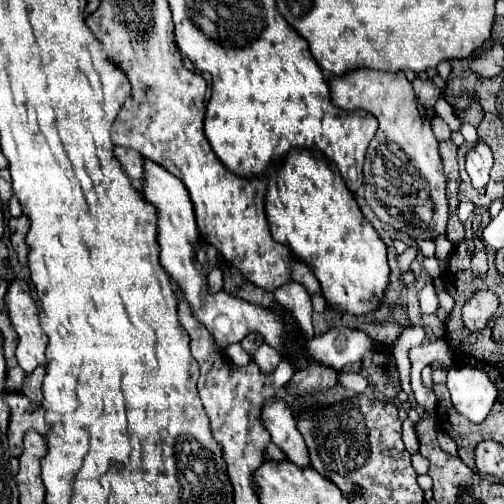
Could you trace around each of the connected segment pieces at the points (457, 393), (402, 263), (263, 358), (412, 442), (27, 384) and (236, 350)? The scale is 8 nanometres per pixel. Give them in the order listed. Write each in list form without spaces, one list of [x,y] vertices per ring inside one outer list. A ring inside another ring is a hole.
[[[452,367],[446,387],[452,395],[454,409],[474,423],[482,423],[498,399],[492,379],[476,367]]]
[[[408,247],[402,255],[398,255],[398,267],[400,267],[400,271],[408,271],[410,269],[410,263],[414,261],[418,257],[418,247]]]
[[[262,343],[254,355],[254,363],[262,369],[262,373],[272,373],[272,369],[280,363],[280,355],[266,343]]]
[[[406,419],[406,421],[402,423],[402,431],[404,431],[402,439],[404,439],[404,445],[406,445],[408,453],[418,453],[418,437],[416,437],[416,433],[414,433],[414,425],[412,425],[410,419]]]
[[[38,367],[30,377],[26,377],[22,385],[22,393],[34,403],[42,403],[42,379],[44,379],[44,367]]]
[[[234,343],[234,345],[230,345],[230,347],[226,347],[226,357],[234,363],[234,365],[248,365],[250,363],[250,357],[248,357],[248,353],[242,349],[242,345],[240,343]]]

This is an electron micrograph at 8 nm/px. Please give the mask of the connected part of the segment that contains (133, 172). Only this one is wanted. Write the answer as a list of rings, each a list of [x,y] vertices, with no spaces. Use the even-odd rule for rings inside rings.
[[[116,147],[114,149],[116,159],[120,161],[124,173],[130,179],[140,179],[142,177],[142,155],[136,153],[134,149],[126,149],[126,147]]]

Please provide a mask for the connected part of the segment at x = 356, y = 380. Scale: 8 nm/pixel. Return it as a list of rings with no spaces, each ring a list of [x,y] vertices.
[[[340,373],[340,381],[354,393],[364,393],[368,381],[360,373]]]

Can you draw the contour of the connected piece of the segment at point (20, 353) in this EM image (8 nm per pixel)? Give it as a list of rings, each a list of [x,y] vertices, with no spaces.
[[[20,279],[10,283],[4,301],[18,335],[15,351],[18,365],[26,373],[32,373],[38,365],[46,365],[45,350],[48,345],[48,337],[38,321],[38,305],[30,295],[28,285]]]

